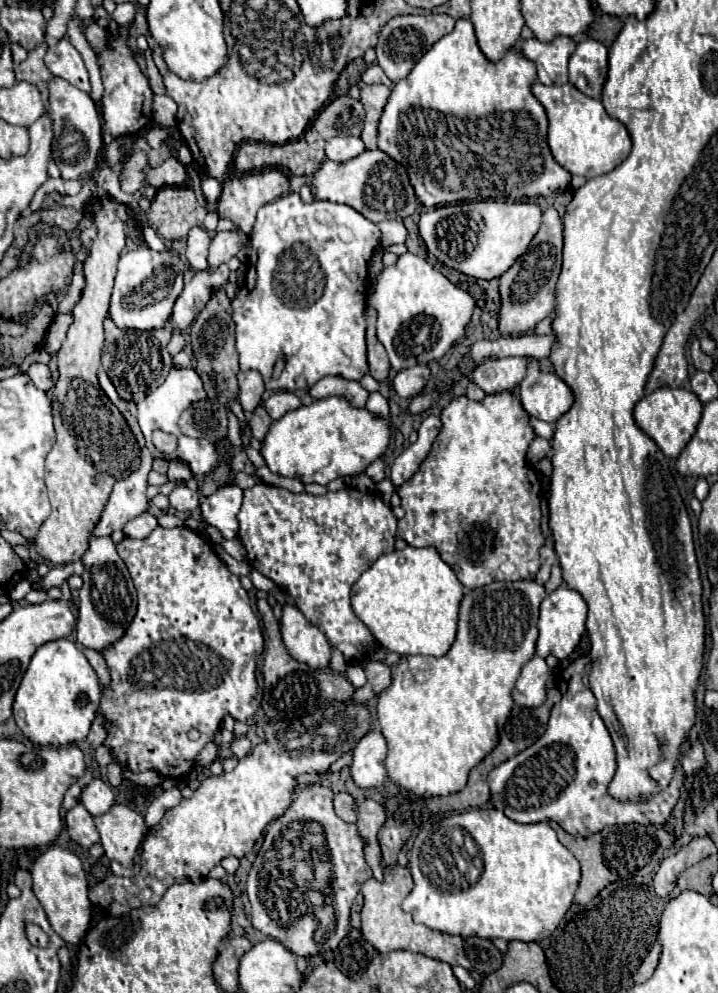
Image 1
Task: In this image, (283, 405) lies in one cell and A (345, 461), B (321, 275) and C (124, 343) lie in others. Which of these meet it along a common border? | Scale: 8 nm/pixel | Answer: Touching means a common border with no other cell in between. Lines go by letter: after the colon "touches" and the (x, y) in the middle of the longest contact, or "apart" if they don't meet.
A: touches (286, 413)
B: touches (284, 389)
C: apart

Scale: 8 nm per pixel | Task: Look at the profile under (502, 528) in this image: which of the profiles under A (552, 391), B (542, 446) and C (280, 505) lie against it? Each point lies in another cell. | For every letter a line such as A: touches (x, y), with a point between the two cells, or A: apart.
A: touches (522, 404)
B: touches (527, 451)
C: touches (396, 528)

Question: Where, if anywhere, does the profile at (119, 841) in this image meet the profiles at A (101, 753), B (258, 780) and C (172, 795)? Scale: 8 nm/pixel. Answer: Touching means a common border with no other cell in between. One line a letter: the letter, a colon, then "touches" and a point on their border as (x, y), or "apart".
A: apart
B: touches (141, 842)
C: touches (144, 821)

